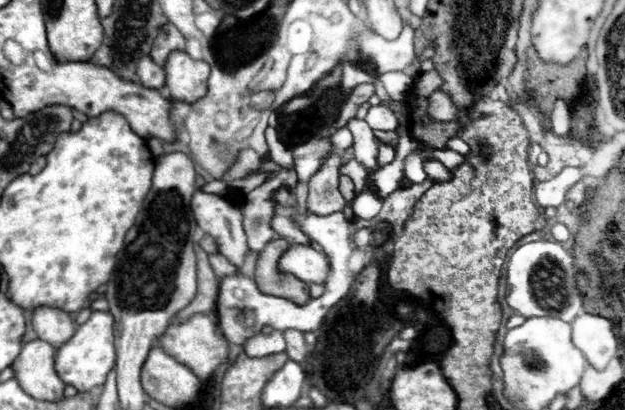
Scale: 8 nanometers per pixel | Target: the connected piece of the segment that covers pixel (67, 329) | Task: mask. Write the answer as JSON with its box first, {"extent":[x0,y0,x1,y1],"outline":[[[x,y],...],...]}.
{"extent":[33,305,75,347],"outline":[[[45,305],[33,311],[33,329],[37,331],[39,339],[51,343],[53,347],[63,345],[63,341],[69,341],[75,333],[75,325],[63,309]]]}

